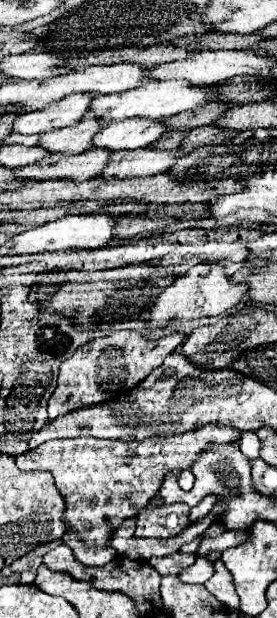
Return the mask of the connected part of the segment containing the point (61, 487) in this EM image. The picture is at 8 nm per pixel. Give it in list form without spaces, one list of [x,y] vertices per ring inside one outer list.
[[[203,427],[175,437],[151,437],[143,441],[105,441],[95,437],[81,439],[57,439],[43,443],[41,447],[17,455],[17,467],[21,471],[43,469],[55,479],[55,487],[67,503],[65,523],[73,529],[63,535],[63,543],[69,545],[77,561],[87,567],[101,567],[115,559],[117,551],[105,547],[113,531],[129,517],[135,517],[157,493],[163,479],[171,471],[189,469],[203,451],[211,445],[239,443],[241,431],[233,427]]]

